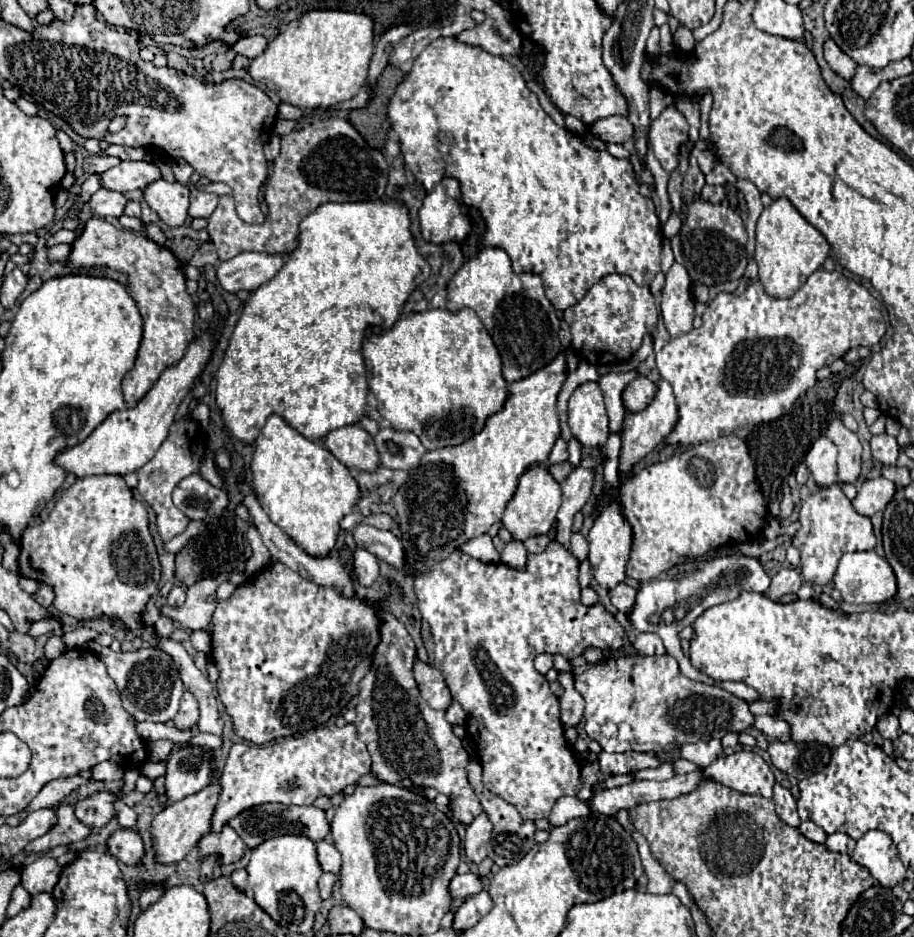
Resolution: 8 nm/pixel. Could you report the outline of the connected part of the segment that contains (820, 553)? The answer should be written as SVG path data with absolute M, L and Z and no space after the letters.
M840 485L820 487L812 493L800 509L800 531L794 535L792 545L798 547L802 557L802 577L814 585L828 585L834 577L836 565L844 551L872 551L876 537L868 517L852 509L850 499L842 493Z

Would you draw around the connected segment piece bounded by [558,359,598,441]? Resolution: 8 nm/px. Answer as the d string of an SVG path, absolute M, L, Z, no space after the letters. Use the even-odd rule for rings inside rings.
M584 359L578 363L578 367L574 369L574 371L570 371L568 373L568 379L566 379L566 383L562 385L562 391L560 391L560 395L558 395L558 413L560 413L560 421L562 421L562 435L564 435L564 439L566 441L570 441L570 429L568 429L568 423L566 423L566 403L568 403L568 397L572 395L572 391L578 387L578 385L582 385L582 383L586 383L586 381L598 381L598 371L596 371L596 367L592 365L592 363L586 363Z

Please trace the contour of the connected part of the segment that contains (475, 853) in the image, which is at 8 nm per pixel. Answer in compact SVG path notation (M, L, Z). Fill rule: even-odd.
M482 813L466 827L466 839L464 839L464 851L470 863L482 863L486 859L486 845L490 841L492 823Z

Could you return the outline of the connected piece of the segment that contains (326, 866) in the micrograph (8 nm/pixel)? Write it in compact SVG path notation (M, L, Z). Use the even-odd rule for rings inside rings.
M318 841L316 843L316 851L318 851L318 861L322 865L324 871L330 871L334 875L340 875L340 869L342 869L342 859L340 859L340 853L338 849L334 847L334 843L330 841Z

